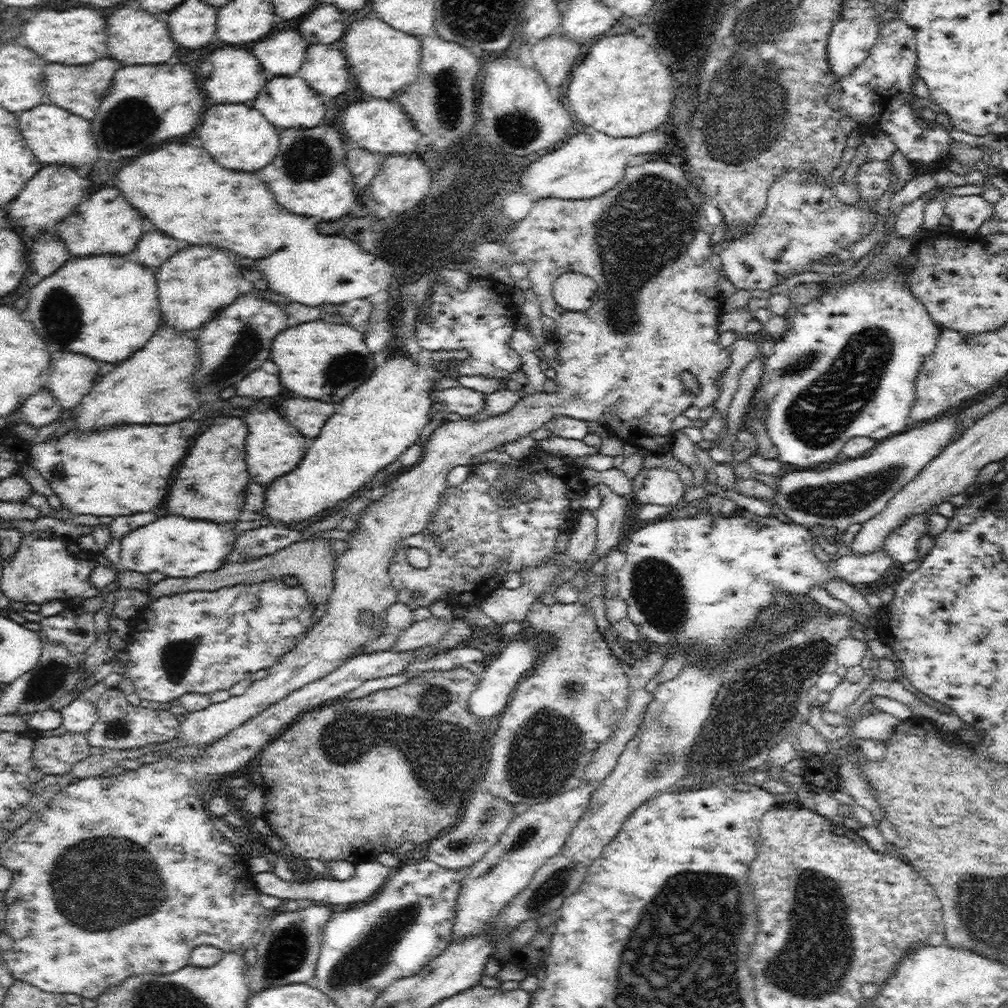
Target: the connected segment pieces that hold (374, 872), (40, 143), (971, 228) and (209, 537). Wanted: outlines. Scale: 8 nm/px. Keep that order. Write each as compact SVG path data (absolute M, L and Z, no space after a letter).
M370 858L366 862L356 862L354 874L346 880L338 880L330 875L329 878L324 875L324 878L314 878L314 880L294 880L292 877L284 879L268 870L254 874L254 881L261 893L277 896L287 903L292 900L300 900L302 903L308 903L310 900L316 900L316 902L322 900L322 902L330 902L330 904L344 904L345 907L359 903L374 894L390 872L390 867L378 862L375 858Z
M38 104L34 108L16 113L16 118L26 144L32 148L42 165L69 162L90 169L97 160L96 140L90 132L90 122L86 118L80 118L54 104Z
M968 194L951 198L951 205L946 208L953 218L956 230L974 234L985 220L995 214L995 205L988 202L982 195Z
M160 516L122 538L120 567L144 575L159 572L170 579L194 577L220 568L222 559L230 553L236 536L232 531L218 530L216 524L186 520L180 516Z

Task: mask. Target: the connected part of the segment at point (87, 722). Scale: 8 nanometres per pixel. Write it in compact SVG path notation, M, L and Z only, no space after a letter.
M82 692L64 704L64 707L59 711L61 727L68 731L86 733L99 717L97 704L87 700Z

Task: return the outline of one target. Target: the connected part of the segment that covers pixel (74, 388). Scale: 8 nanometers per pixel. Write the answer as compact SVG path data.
M52 352L52 378L50 390L71 410L98 382L100 366L94 358L78 352Z

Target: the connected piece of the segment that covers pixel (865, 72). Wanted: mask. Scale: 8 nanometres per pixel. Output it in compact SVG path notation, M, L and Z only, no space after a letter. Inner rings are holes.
M895 16L894 19L892 22L881 21L879 36L870 56L855 73L835 84L832 99L843 109L843 114L851 114L856 121L869 118L869 128L872 128L873 133L889 133L897 150L900 150L920 173L929 172L936 158L946 156L948 142L952 139L948 130L936 130L932 125L927 127L918 121L918 114L909 104L909 99L914 96L911 91L911 77L917 69L916 36L904 18Z

